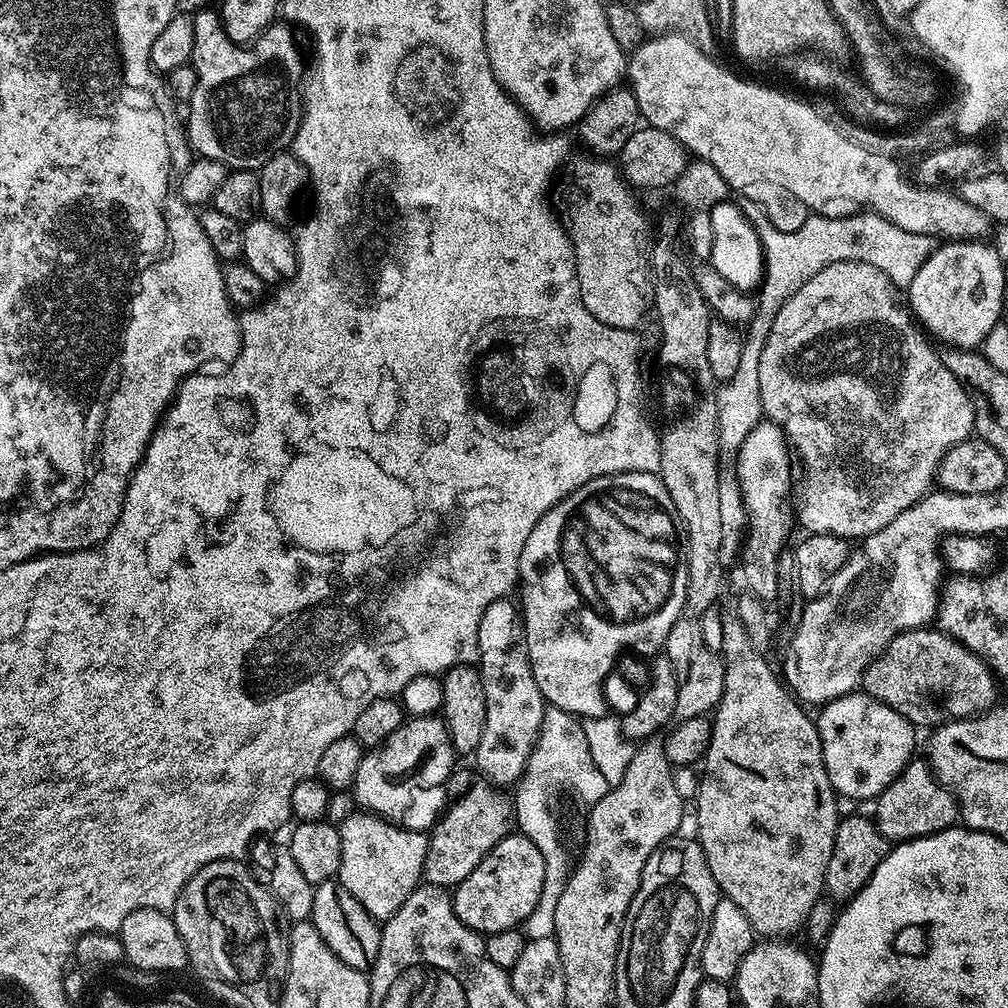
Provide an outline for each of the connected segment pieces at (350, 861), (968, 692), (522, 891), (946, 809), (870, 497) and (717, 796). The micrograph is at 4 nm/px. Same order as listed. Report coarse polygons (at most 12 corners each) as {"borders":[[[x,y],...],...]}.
{"borders":[[[353,812],[339,883],[377,922],[421,883],[425,833]],[[900,632],[863,691],[913,726],[997,707],[998,680],[961,640]],[[503,836],[451,893],[486,958],[511,970],[542,898],[542,850]],[[924,758],[874,801],[890,842],[957,823],[960,805]],[[878,266],[774,318],[763,415],[805,533],[928,495],[972,397]],[[723,601],[694,799],[753,933],[812,912],[838,793],[816,721]]]}

